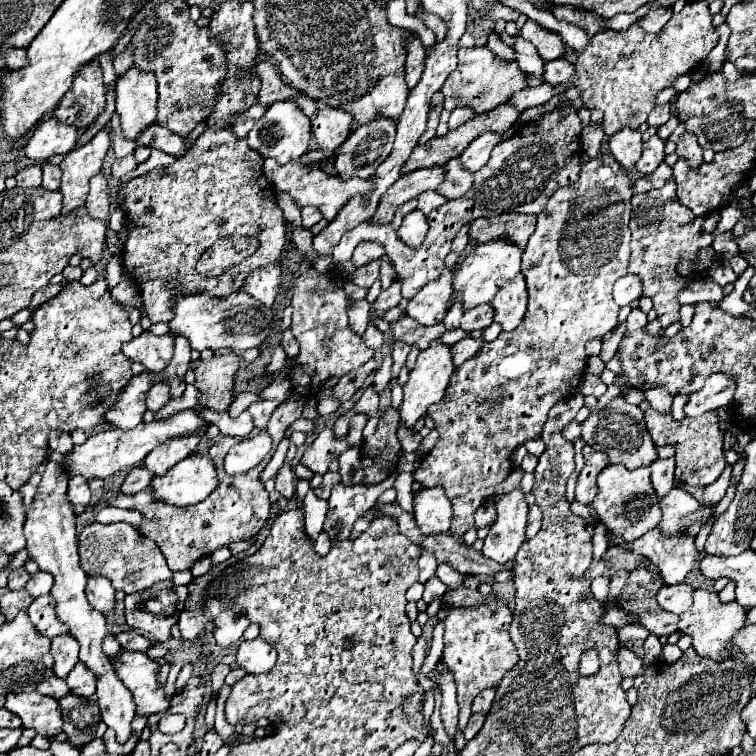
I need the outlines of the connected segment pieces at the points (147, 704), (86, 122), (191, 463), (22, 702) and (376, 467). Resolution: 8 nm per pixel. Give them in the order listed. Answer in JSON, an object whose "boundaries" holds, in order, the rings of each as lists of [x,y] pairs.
{"boundaries":[[[[123,652],[121,660],[115,664],[115,672],[131,690],[139,716],[151,716],[169,710],[165,688],[157,682],[161,662],[151,660],[143,652]]],[[[97,60],[81,66],[77,70],[73,86],[61,98],[59,106],[53,110],[53,118],[77,130],[93,126],[105,112],[105,84],[101,78],[101,66]]],[[[195,454],[181,460],[167,474],[151,480],[151,496],[157,502],[187,506],[205,500],[213,486],[217,486],[217,474],[207,454]]],[[[39,692],[9,694],[5,708],[23,720],[23,728],[33,728],[37,734],[47,738],[61,734],[61,706],[51,696],[43,696]]],[[[387,406],[383,416],[379,418],[377,430],[371,438],[365,440],[361,448],[361,466],[365,470],[365,484],[377,484],[391,476],[397,466],[401,444],[397,440],[397,424],[399,410]]]]}

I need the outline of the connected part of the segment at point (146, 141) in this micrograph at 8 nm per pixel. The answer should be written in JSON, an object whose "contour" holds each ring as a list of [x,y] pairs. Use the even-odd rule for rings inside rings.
{"contour":[[[155,124],[149,126],[149,130],[145,130],[145,134],[141,134],[141,138],[137,138],[137,144],[149,146],[149,148],[157,148],[169,156],[183,156],[189,146],[187,140],[183,136],[177,136],[165,128],[159,128]]]}

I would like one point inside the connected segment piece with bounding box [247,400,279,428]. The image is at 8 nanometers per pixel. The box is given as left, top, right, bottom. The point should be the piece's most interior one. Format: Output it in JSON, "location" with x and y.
{"location":[260,413]}

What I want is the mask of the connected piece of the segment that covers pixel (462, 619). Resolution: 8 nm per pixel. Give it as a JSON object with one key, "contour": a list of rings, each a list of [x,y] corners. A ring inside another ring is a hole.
{"contour":[[[495,598],[485,606],[455,608],[445,618],[445,648],[441,660],[445,662],[447,670],[453,674],[457,686],[457,702],[459,702],[457,730],[459,732],[463,732],[467,726],[473,698],[485,688],[497,688],[503,674],[511,670],[519,660],[515,646],[509,638],[509,624],[511,624],[511,610],[499,598]]]}

